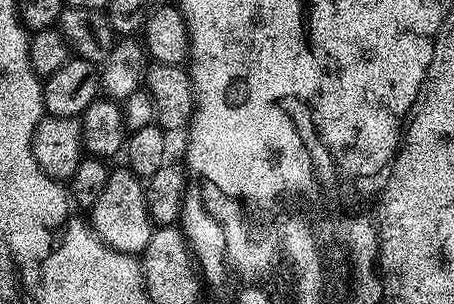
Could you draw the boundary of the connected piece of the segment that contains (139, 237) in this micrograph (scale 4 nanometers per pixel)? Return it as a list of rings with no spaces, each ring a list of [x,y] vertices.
[[[126,166],[108,170],[105,189],[101,189],[101,197],[97,197],[95,206],[90,208],[89,226],[97,238],[114,251],[126,255],[142,256],[145,245],[149,245],[149,237],[153,230],[150,212],[146,207],[144,184]]]

